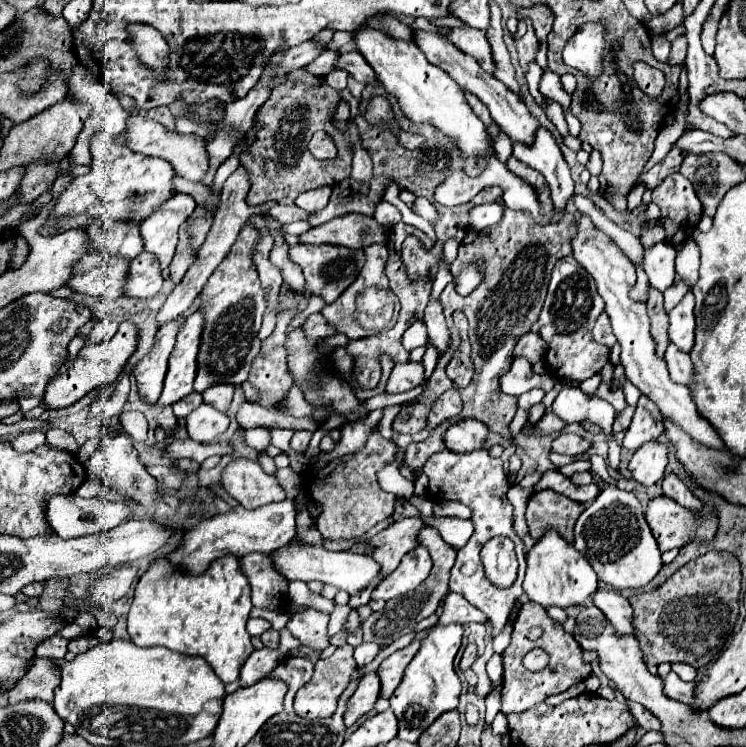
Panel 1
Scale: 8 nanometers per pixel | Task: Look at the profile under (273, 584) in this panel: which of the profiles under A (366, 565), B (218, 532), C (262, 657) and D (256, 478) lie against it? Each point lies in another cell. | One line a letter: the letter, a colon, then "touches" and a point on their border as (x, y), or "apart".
A: touches (277, 569)
B: touches (256, 551)
C: apart
D: apart

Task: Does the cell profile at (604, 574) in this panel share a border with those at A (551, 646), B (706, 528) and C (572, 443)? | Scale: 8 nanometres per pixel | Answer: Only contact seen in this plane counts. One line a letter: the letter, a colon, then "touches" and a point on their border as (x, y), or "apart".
A: apart
B: touches (652, 532)
C: apart

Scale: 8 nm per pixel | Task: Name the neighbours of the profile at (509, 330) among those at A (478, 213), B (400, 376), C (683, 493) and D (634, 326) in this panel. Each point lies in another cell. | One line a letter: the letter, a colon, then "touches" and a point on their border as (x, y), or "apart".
A: touches (501, 217)
B: apart
C: apart
D: touches (574, 234)

